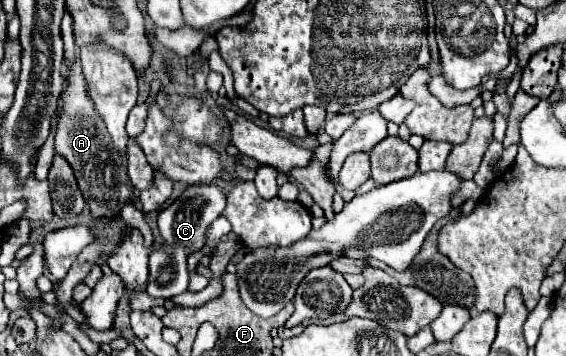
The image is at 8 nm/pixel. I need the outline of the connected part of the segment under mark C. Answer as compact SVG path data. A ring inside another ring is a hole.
M196 184L196 186L188 186L168 208L158 212L158 230L164 238L164 244L160 250L152 252L150 260L148 260L150 278L148 278L146 292L150 296L170 298L170 296L186 292L186 288L188 288L186 260L190 254L198 252L206 244L206 230L222 214L224 208L226 208L226 194L216 184ZM168 262L174 264L174 272L172 272L172 278L168 280L168 284L162 286L162 284L158 284L158 276L160 276L162 266Z

